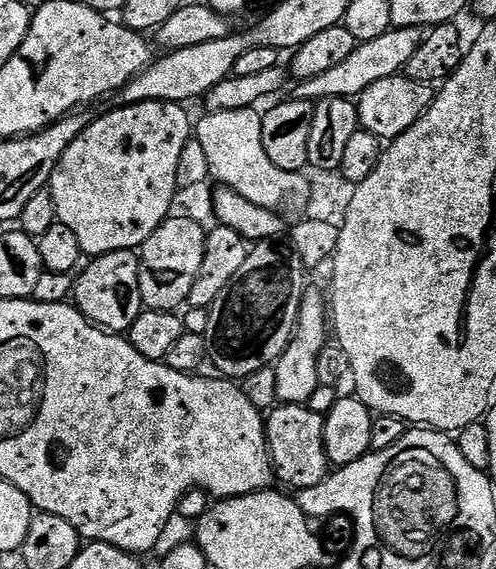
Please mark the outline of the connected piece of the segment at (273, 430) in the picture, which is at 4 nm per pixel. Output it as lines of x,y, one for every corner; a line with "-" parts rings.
280,403
266,415
268,454
272,457
272,470
288,489
318,485
330,473
330,464
324,444
324,415
311,411
302,403

